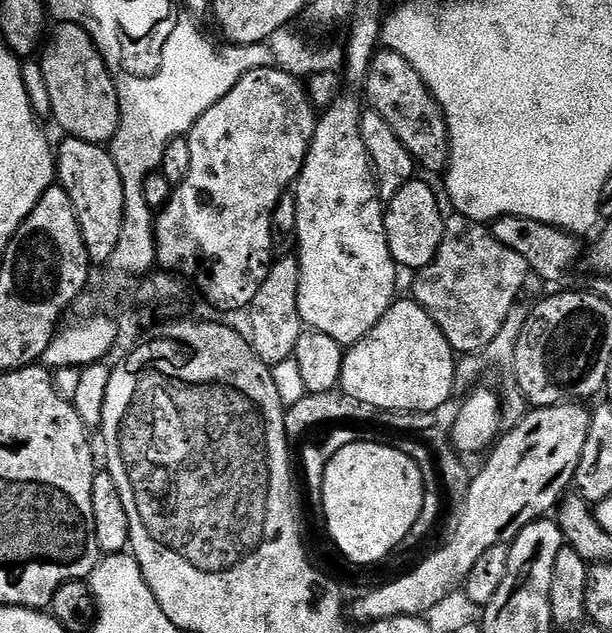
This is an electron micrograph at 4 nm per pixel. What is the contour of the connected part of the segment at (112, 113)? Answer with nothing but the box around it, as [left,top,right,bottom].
[40,20,120,144]

